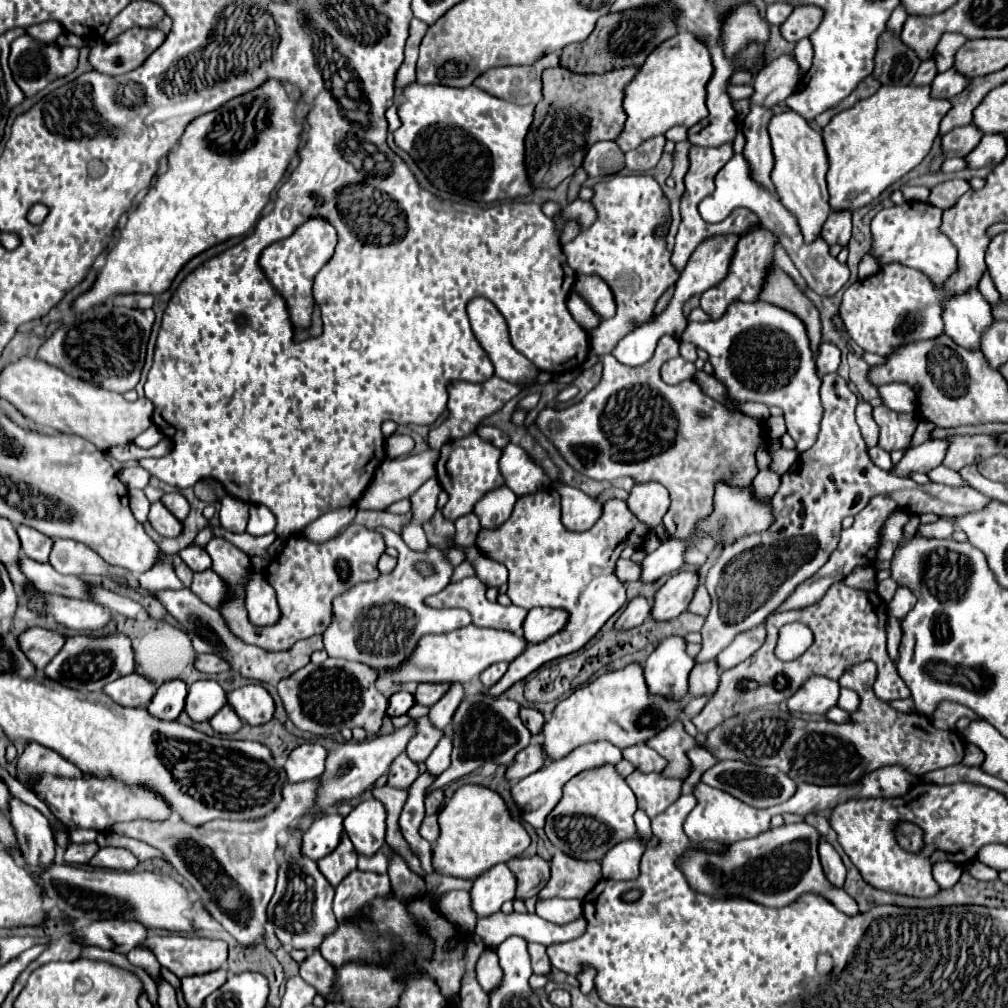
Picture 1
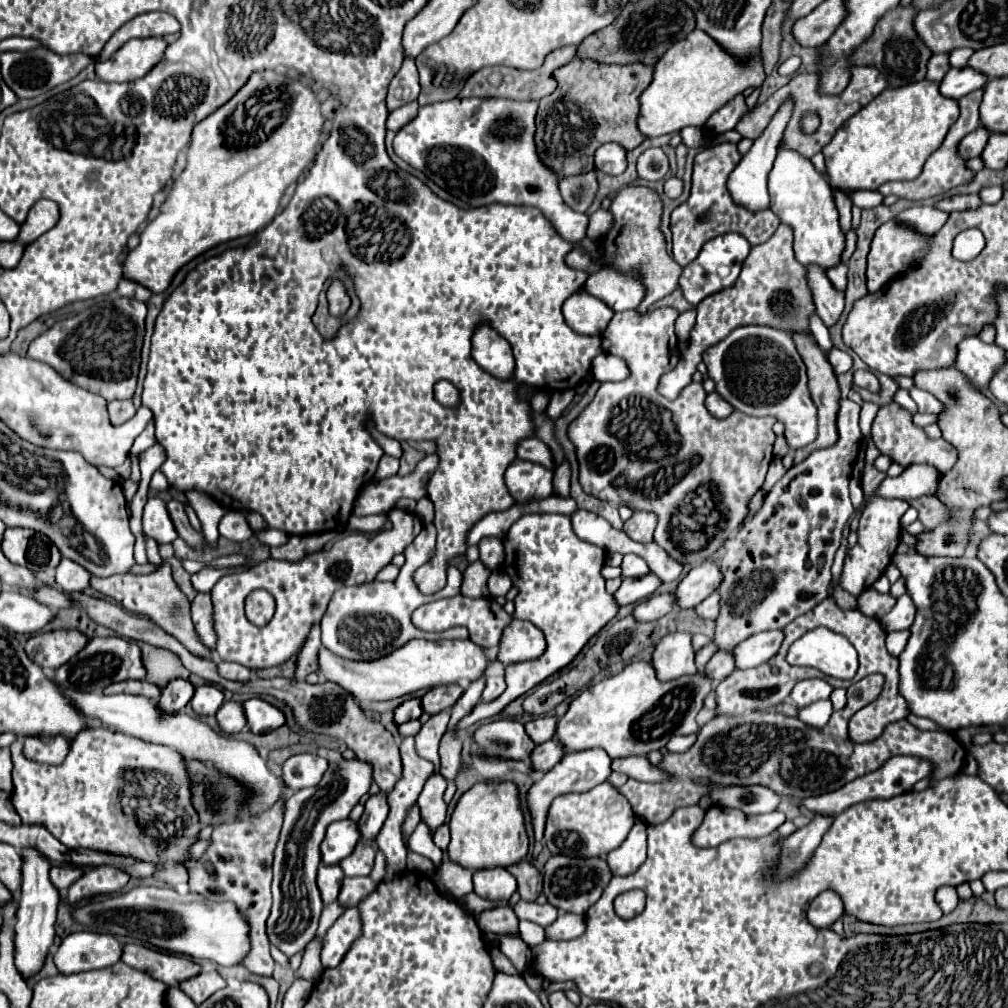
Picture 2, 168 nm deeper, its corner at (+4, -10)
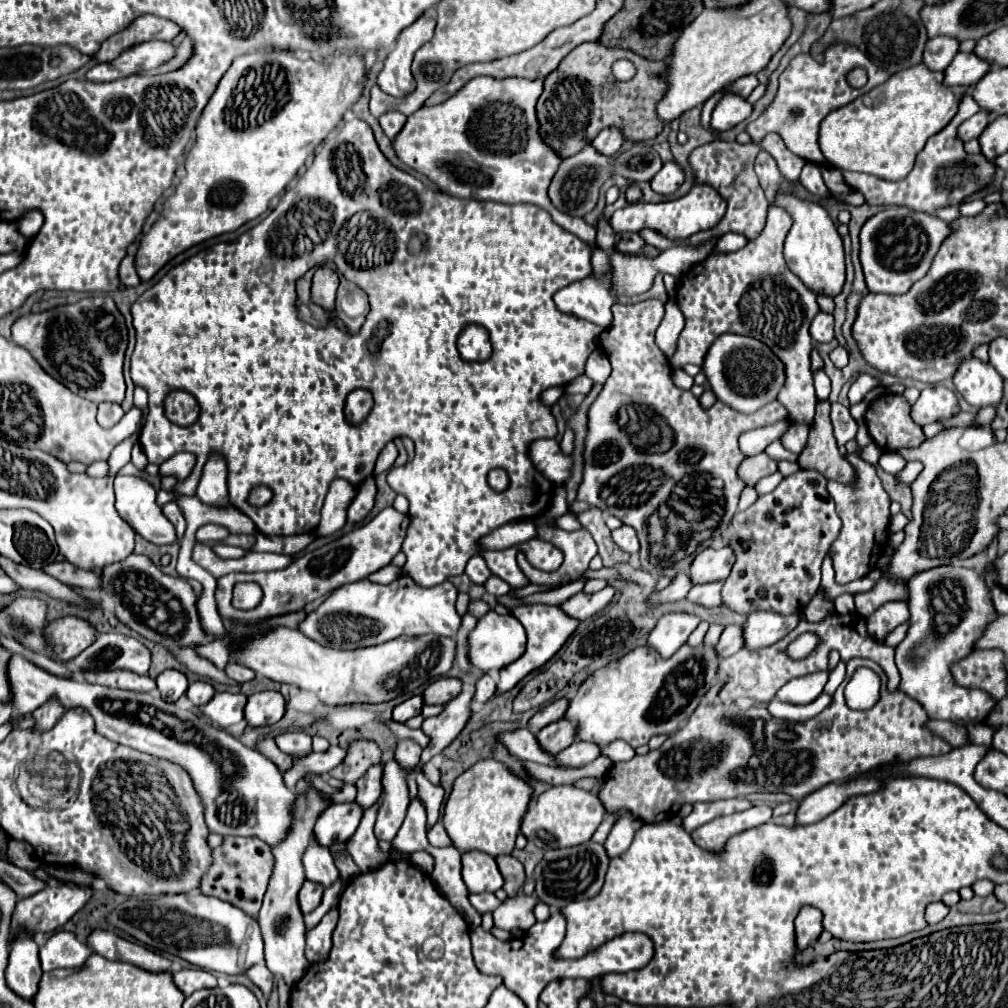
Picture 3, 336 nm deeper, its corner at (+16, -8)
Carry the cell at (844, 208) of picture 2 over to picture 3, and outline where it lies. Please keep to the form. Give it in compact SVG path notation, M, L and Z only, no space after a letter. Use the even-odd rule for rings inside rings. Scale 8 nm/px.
M806 163L806 165L804 165L802 175L800 175L800 183L802 183L810 193L816 193L816 195L820 195L820 197L828 197L828 187L826 187L824 181L822 181L820 167L816 167L814 163Z

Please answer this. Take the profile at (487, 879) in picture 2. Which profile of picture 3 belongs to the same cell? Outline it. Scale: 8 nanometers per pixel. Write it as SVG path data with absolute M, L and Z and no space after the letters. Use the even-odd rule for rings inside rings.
M484 851L462 853L462 877L470 893L494 893L504 883L494 857Z

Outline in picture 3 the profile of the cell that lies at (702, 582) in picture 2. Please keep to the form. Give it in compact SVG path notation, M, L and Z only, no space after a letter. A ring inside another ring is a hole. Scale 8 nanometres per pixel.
M730 547L722 549L704 549L696 561L690 567L692 581L694 583L708 583L708 581L720 581L726 579L728 573L732 571L732 565L736 561L736 555Z

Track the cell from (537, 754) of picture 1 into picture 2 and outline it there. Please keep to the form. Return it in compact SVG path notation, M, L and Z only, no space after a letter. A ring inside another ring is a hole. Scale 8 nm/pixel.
M550 739L532 751L530 755L532 769L538 773L546 773L562 759L562 755L564 751L560 751L560 743L556 743L556 739Z

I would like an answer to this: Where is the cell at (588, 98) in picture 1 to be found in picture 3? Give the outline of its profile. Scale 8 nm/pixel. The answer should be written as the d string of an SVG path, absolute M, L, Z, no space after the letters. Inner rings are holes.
M596 41L578 45L544 81L544 93L536 105L540 135L564 159L576 155L604 127L622 127L626 139L630 141L658 137L666 125L656 115L656 105L668 89L668 79L660 77L662 71L666 71L664 61L644 59L628 49L610 49ZM618 59L628 59L634 63L636 75L630 81L614 79L612 63Z

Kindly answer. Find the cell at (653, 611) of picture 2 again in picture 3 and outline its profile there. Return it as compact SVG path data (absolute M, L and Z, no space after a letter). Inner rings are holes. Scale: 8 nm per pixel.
M680 573L672 579L672 583L664 589L664 591L654 591L652 593L652 601L678 601L684 599L688 595L688 591L694 587L692 579L688 573Z

